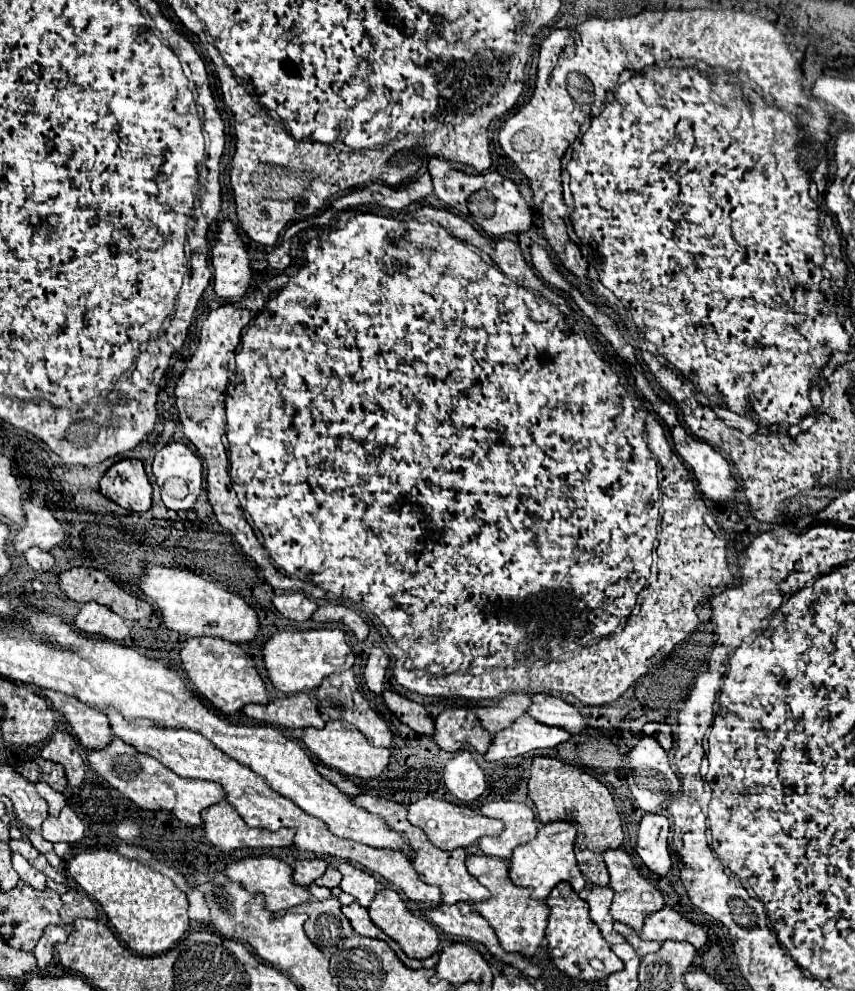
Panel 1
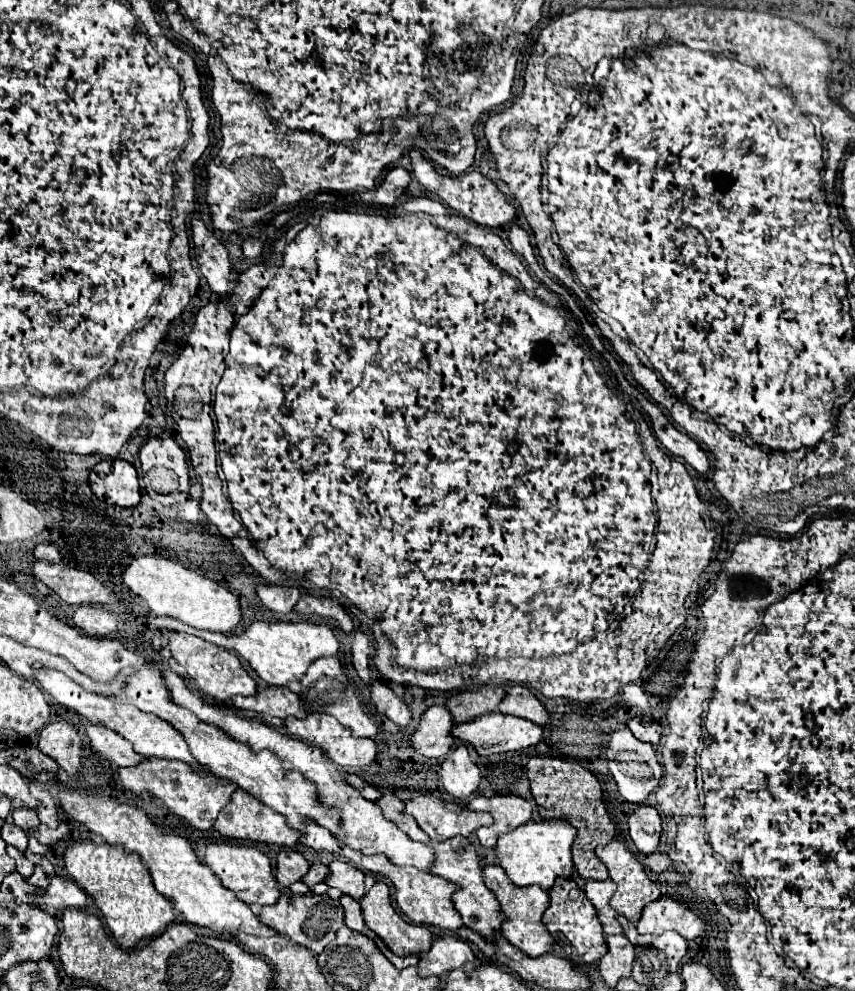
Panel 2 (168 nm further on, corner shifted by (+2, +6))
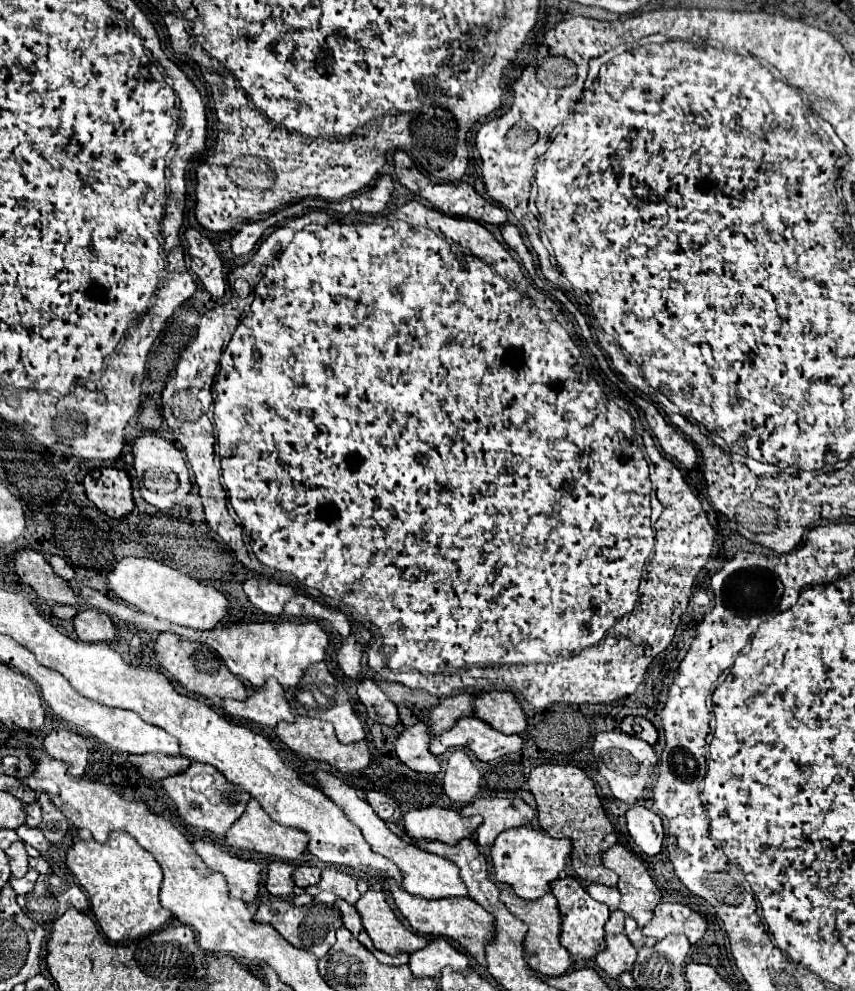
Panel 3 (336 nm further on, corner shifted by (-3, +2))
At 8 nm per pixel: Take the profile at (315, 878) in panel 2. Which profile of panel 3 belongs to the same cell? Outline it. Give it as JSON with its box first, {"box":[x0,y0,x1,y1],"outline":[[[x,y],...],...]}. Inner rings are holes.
{"box":[295,865,321,889],"outline":[[[303,865],[303,867],[297,867],[295,869],[295,883],[297,883],[297,887],[301,887],[301,889],[305,889],[305,887],[309,887],[309,885],[315,885],[315,883],[319,883],[319,879],[321,879],[321,869],[319,867],[311,867],[311,865]]]}

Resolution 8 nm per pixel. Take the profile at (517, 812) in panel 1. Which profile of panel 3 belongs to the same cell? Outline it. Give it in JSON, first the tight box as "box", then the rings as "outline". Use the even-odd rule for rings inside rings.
{"box":[459,797,535,847],"outline":[[[479,797],[471,801],[469,805],[465,805],[459,813],[461,815],[473,815],[473,813],[483,815],[483,825],[477,831],[477,843],[483,847],[491,845],[501,831],[529,825],[529,821],[535,815],[535,811],[519,797],[517,799]]]}

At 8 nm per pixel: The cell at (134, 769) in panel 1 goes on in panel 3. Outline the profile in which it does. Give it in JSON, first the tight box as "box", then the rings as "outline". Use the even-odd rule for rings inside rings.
{"box":[161,763,251,835],"outline":[[[191,763],[187,771],[161,779],[161,787],[167,791],[167,795],[177,807],[179,817],[185,823],[197,829],[207,829],[215,835],[225,835],[227,827],[231,827],[235,819],[241,817],[247,807],[247,801],[251,799],[241,787],[231,785],[215,767],[203,763]]]}

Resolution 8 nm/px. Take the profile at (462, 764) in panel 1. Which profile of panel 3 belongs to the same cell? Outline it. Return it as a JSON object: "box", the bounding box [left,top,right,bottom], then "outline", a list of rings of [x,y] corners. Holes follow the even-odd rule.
{"box":[443,749,481,805],"outline":[[[459,749],[453,751],[443,777],[443,789],[447,797],[463,805],[471,803],[475,795],[481,791],[479,781],[481,781],[481,773],[475,769],[469,755]]]}

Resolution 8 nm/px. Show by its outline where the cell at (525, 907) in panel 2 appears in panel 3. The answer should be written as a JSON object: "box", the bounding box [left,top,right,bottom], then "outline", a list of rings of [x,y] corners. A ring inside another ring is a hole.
{"box":[501,887,571,975],"outline":[[[503,887],[501,889],[501,901],[507,905],[507,909],[521,919],[527,925],[527,935],[525,935],[525,953],[527,953],[527,965],[541,975],[563,975],[571,967],[571,955],[567,949],[559,943],[559,927],[561,927],[561,915],[557,909],[557,899],[547,893],[541,899],[535,901],[523,901],[521,897],[515,895],[513,887]]]}

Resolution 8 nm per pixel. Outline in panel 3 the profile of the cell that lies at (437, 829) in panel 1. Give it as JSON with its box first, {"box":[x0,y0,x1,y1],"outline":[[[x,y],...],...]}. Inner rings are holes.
{"box":[405,807,483,845],"outline":[[[423,807],[409,811],[405,817],[407,835],[417,839],[439,839],[447,845],[459,843],[459,839],[473,837],[483,823],[481,815],[463,817],[453,809],[443,807]]]}

